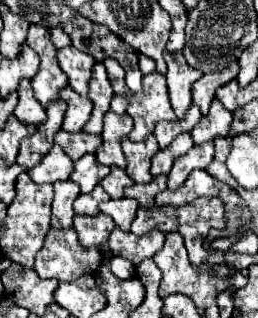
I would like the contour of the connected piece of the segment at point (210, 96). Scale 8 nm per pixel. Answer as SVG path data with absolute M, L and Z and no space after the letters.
M232 62L232 66L228 66L226 70L204 74L198 82L194 82L194 86L192 86L192 102L200 106L202 114L208 114L208 108L210 108L210 102L214 100L216 90L220 86L228 84L230 80L234 80L238 70L240 70L238 62Z

